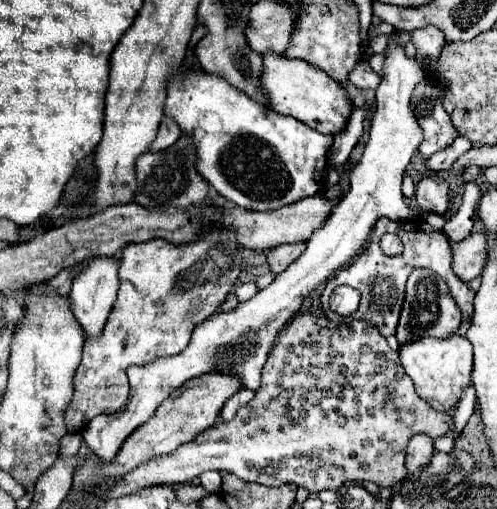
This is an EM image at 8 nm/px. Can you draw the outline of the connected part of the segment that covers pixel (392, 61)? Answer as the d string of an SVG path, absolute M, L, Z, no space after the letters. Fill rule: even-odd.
M395 32L389 34L387 48L389 52L385 56L383 78L377 88L369 144L365 146L361 162L353 168L349 192L341 198L329 220L325 220L325 224L309 238L307 250L265 290L257 292L251 300L239 304L235 310L217 312L205 322L197 324L189 346L181 354L157 358L145 366L129 366L127 376L131 382L131 394L127 404L115 414L93 418L81 430L83 440L101 458L101 462L113 462L129 434L147 422L155 414L157 406L189 378L203 376L207 372L237 374L245 388L257 392L261 386L261 370L273 348L273 342L291 320L291 316L299 312L305 296L323 284L339 266L351 262L359 254L371 234L371 228L381 216L391 220L409 220L423 214L421 208L415 210L405 204L401 194L401 180L407 164L411 162L411 156L417 152L421 142L421 128L417 126L417 118L413 118L409 100L413 88L425 78L425 74L415 60L405 56L403 46L395 40Z

